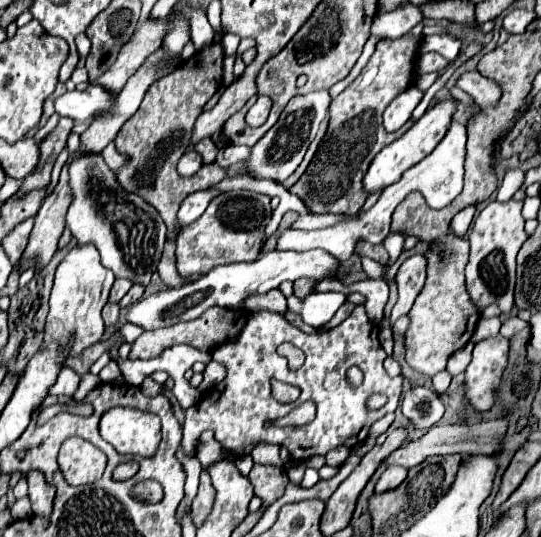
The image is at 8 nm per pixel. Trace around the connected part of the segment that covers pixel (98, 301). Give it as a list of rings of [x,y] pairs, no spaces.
[[[77,244],[77,246],[73,246],[69,250],[69,254],[59,262],[57,272],[55,272],[55,284],[53,284],[51,298],[49,298],[51,310],[49,310],[47,324],[45,324],[45,342],[43,342],[43,346],[47,346],[49,342],[67,342],[75,334],[75,344],[73,344],[69,356],[77,356],[87,346],[99,342],[101,336],[103,336],[103,330],[105,330],[103,318],[101,318],[101,310],[107,304],[107,300],[109,300],[109,290],[111,290],[113,282],[115,282],[115,276],[111,274],[109,268],[105,268],[101,264],[99,252],[97,252],[97,248],[93,244]]]

